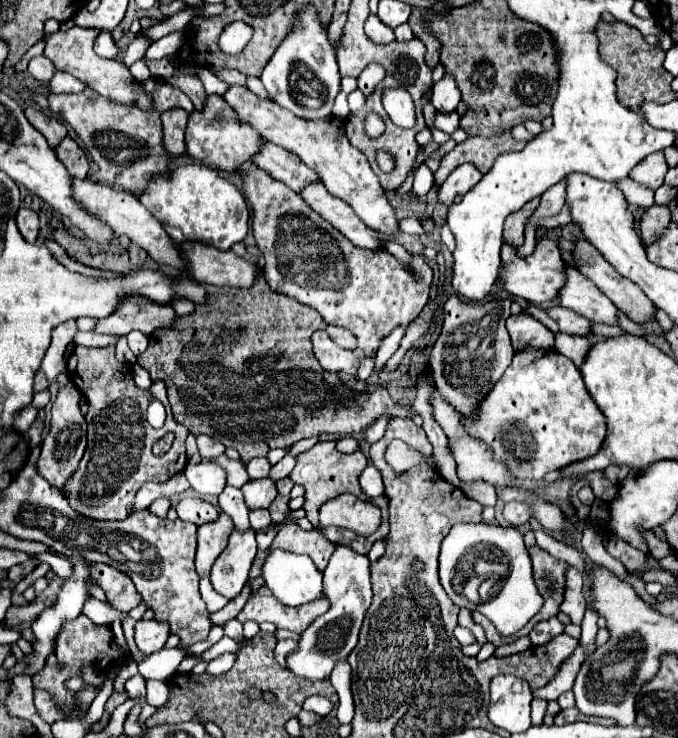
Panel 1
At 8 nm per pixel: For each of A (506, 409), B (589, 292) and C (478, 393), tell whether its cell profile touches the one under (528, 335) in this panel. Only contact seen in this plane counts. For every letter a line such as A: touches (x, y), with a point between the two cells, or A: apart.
A: touches (535, 347)
B: apart
C: touches (508, 333)

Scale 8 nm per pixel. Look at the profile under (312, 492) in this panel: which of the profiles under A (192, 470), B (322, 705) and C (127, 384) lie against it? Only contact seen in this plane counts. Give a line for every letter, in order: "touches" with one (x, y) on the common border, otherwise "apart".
A: apart
B: apart
C: apart

